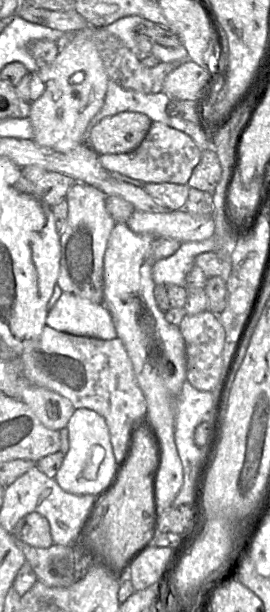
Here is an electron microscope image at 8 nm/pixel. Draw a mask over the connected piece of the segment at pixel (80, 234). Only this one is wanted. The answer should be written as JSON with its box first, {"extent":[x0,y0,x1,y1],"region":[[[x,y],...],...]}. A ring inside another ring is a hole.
{"extent":[57,182,115,304],"region":[[[74,182],[66,202],[68,217],[65,230],[60,234],[61,259],[57,286],[91,302],[104,304],[104,256],[110,234],[115,226],[105,205],[105,194],[98,188]]]}

